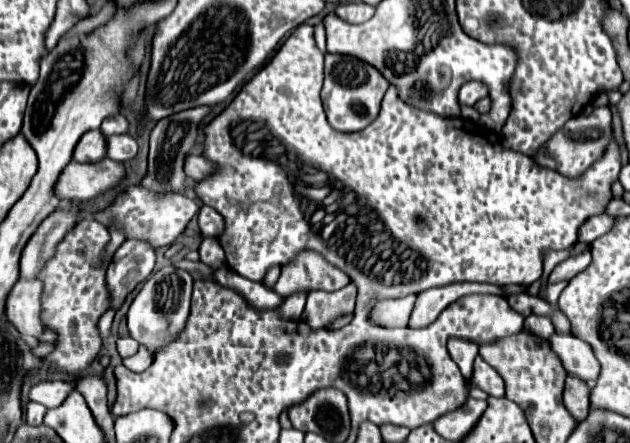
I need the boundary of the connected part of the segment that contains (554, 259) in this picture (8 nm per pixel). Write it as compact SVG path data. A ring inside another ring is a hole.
M574 246L569 247L566 250L562 251L552 251L546 250L544 251L544 271L541 279L543 280L542 287L540 287L540 291L546 287L548 275L552 272L552 270L561 263L570 257L570 253Z

